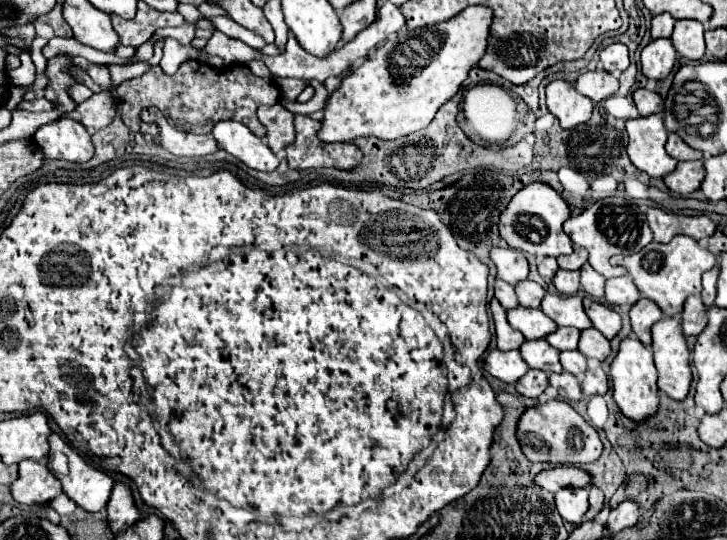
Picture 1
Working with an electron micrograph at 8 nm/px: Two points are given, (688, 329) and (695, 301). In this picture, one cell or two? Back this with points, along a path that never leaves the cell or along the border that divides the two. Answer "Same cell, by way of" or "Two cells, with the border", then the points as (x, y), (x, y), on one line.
Same cell, by way of (696, 328)

